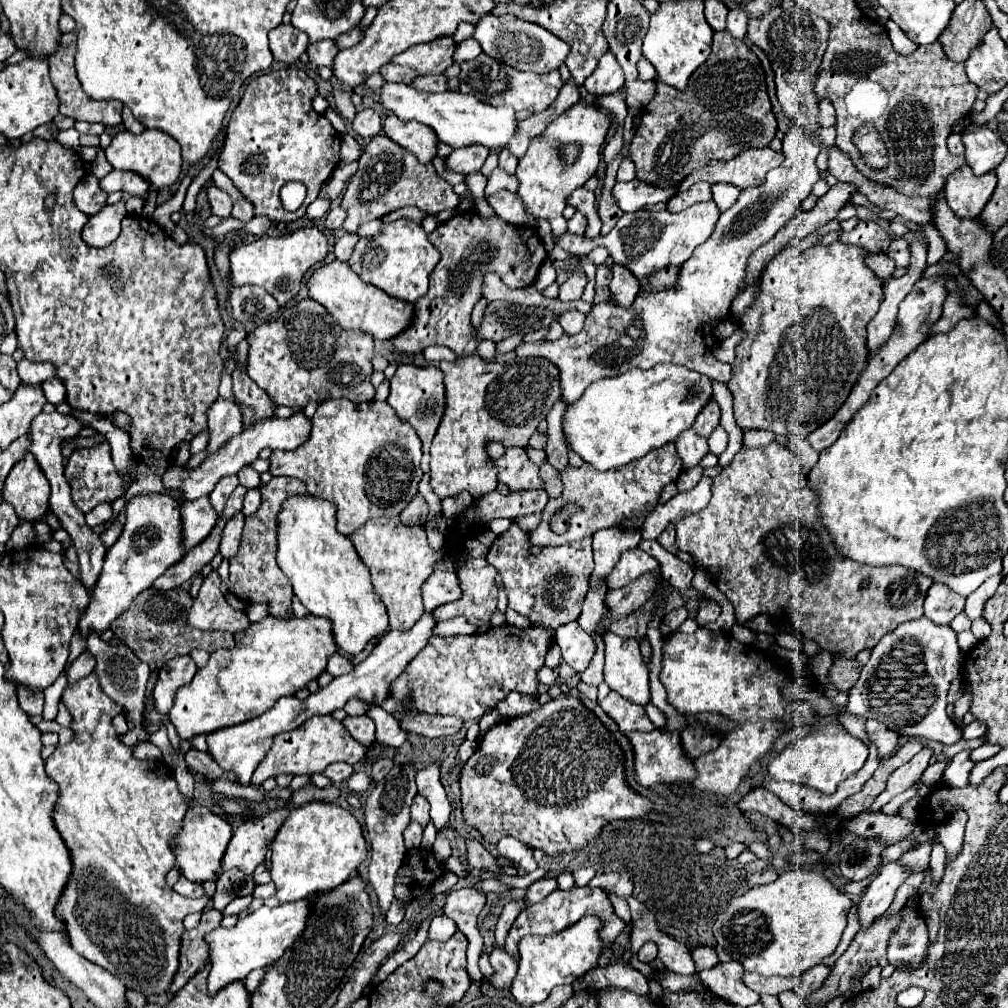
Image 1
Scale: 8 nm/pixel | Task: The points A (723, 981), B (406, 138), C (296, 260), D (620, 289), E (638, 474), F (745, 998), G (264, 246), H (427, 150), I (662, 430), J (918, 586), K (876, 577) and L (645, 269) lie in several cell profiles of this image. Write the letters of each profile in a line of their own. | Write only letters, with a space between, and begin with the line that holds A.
A F
B H
C G
D
E
I
J K
L

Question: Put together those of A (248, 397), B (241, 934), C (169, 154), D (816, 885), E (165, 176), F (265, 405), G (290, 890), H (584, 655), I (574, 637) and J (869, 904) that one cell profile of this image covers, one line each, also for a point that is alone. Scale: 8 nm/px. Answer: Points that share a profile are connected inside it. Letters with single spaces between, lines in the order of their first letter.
A F
B
C E
D
G
H I
J

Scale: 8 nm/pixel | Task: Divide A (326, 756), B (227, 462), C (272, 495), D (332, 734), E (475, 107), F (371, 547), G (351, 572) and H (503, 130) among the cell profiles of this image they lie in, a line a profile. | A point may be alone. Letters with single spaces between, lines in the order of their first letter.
A D
B
C
E H
F
G

